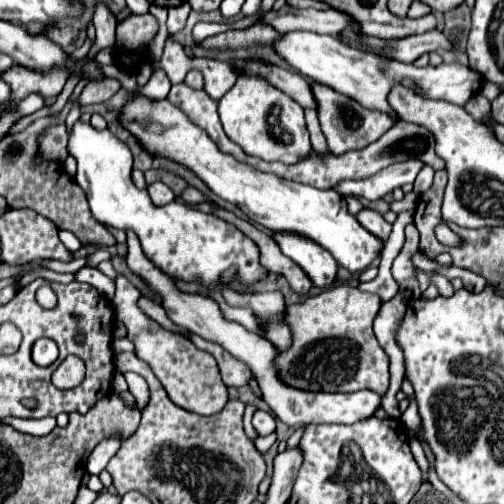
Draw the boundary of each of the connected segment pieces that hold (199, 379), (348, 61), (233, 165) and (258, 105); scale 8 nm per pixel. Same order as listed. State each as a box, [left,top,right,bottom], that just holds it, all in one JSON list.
[[113,274,229,416],[271,32,483,120],[119,92,383,272],[219,76,311,164]]

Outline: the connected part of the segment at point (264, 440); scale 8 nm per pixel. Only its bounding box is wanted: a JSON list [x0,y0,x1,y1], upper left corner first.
[254,432,277,454]

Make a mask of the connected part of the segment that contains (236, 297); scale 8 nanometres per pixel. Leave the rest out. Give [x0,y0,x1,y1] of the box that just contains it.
[217,268,291,348]

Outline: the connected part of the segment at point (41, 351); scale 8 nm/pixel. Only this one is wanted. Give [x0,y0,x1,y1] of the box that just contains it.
[31,338,57,366]

